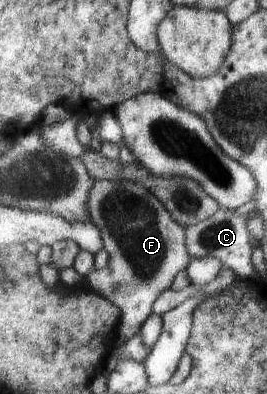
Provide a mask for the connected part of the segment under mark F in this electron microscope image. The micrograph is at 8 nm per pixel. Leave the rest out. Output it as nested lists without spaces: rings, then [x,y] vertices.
[[[95,181],[88,208],[92,222],[103,233],[109,266],[88,275],[86,283],[88,288],[120,307],[121,322],[116,328],[115,346],[124,346],[141,332],[142,325],[154,313],[153,306],[159,294],[170,289],[176,276],[191,263],[186,228],[173,218],[153,192],[132,181]]]

